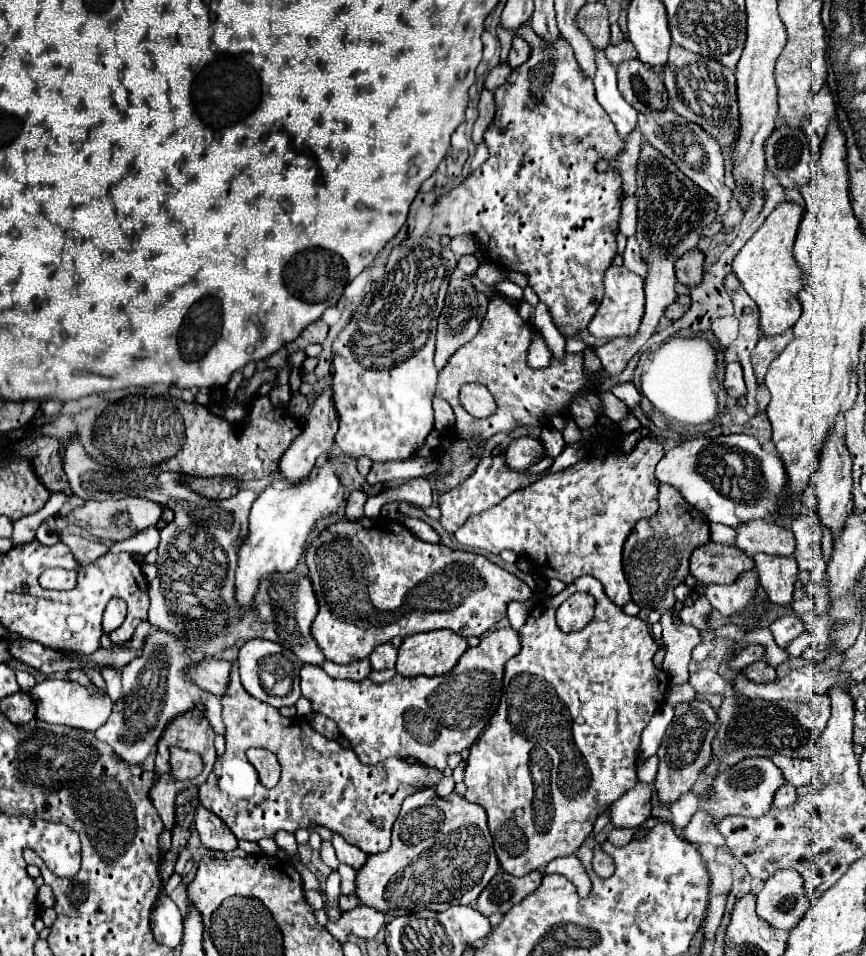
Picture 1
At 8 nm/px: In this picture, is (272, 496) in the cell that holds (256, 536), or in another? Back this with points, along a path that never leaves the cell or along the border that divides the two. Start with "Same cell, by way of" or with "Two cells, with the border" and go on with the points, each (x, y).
Same cell, by way of (265, 517)

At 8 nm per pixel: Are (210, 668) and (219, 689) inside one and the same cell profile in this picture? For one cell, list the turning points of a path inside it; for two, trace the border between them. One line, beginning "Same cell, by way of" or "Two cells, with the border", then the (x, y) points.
Same cell, by way of (214, 686)

